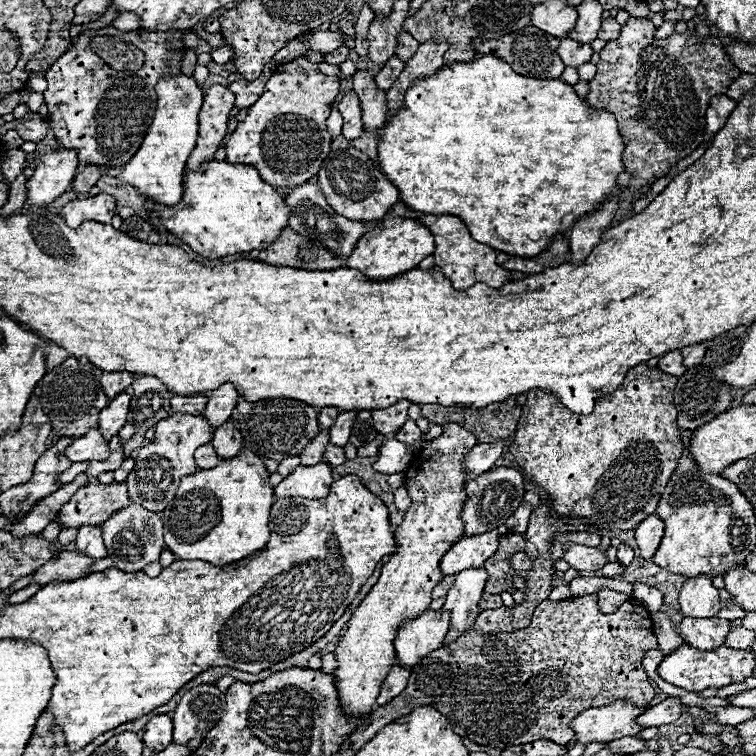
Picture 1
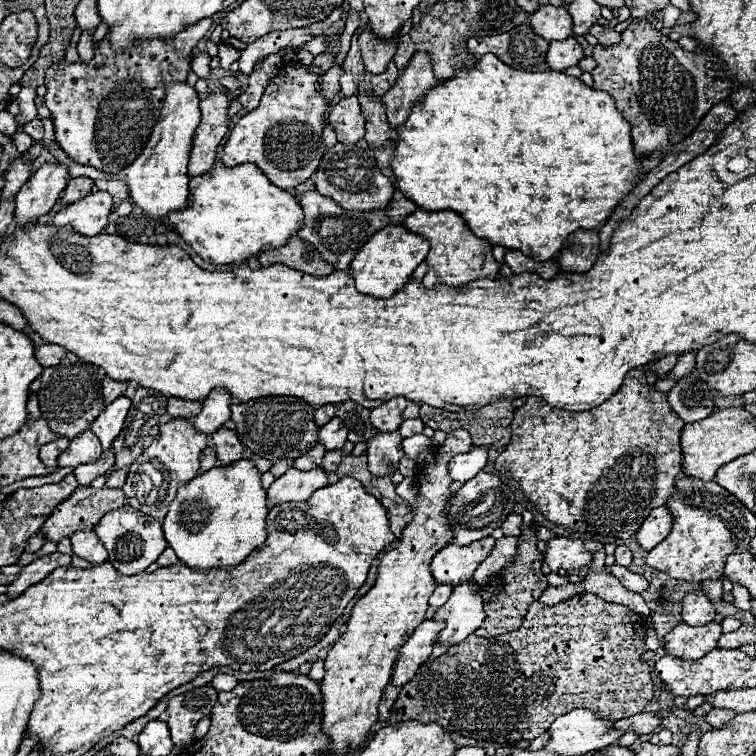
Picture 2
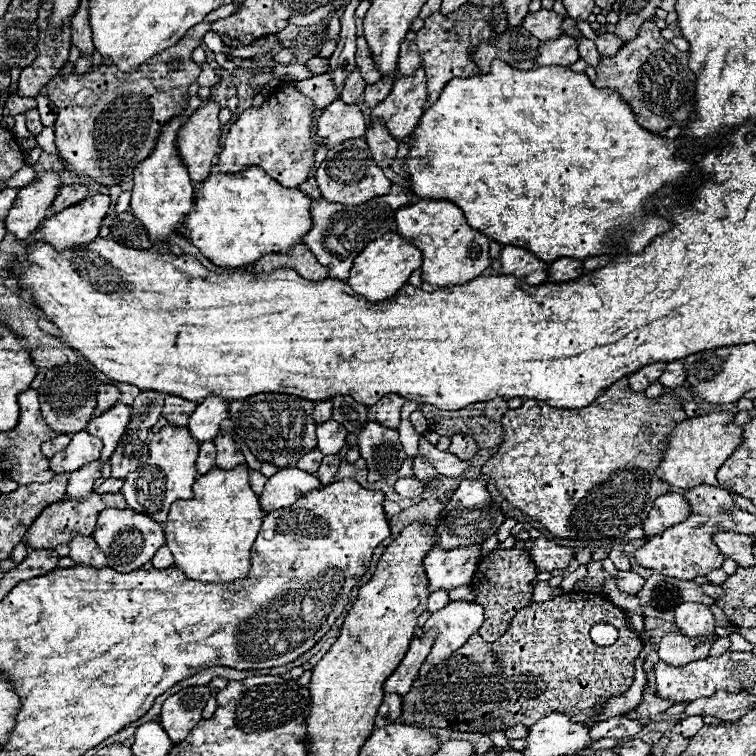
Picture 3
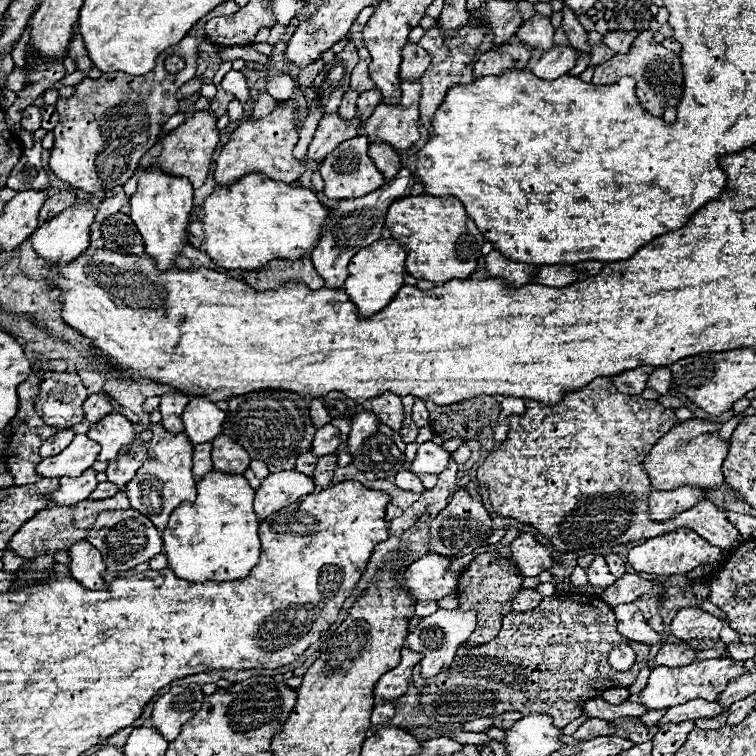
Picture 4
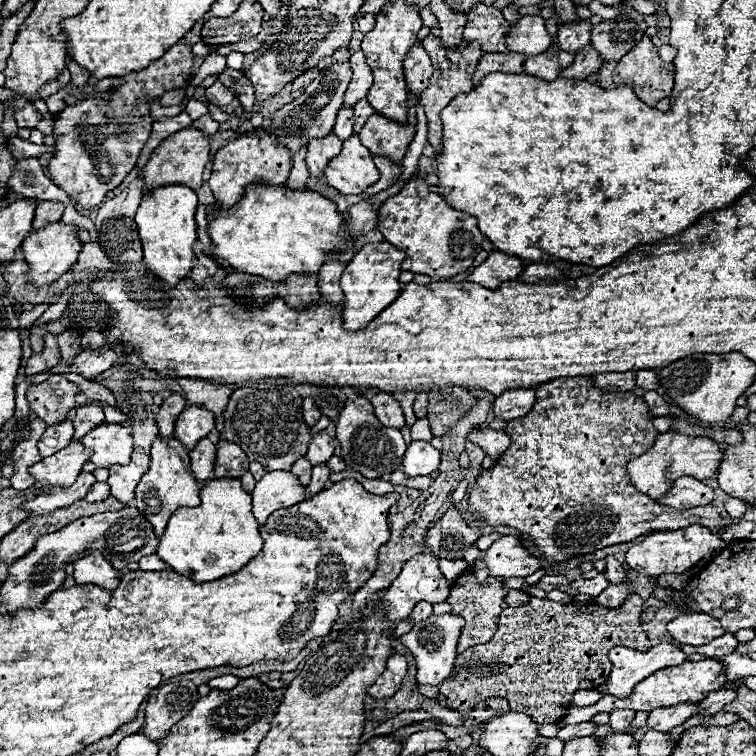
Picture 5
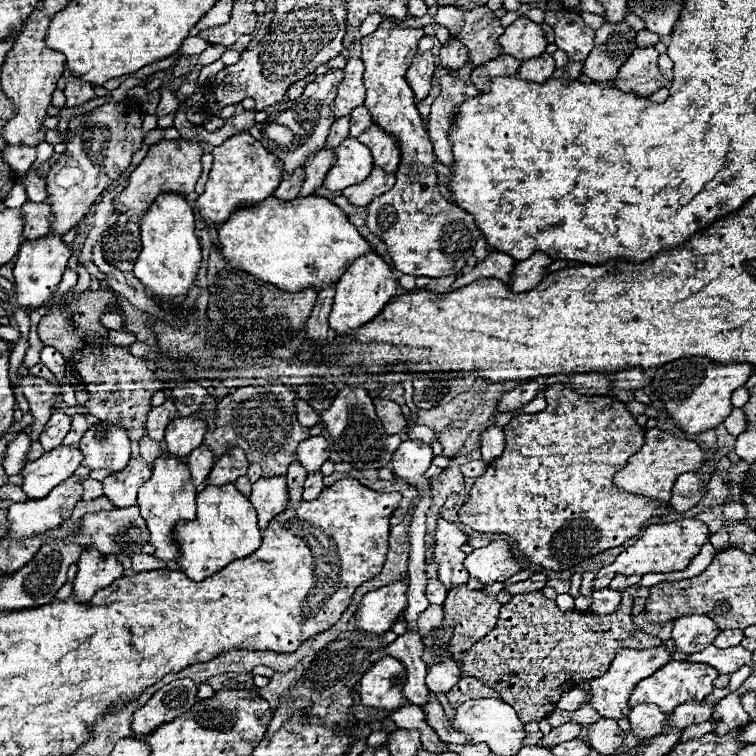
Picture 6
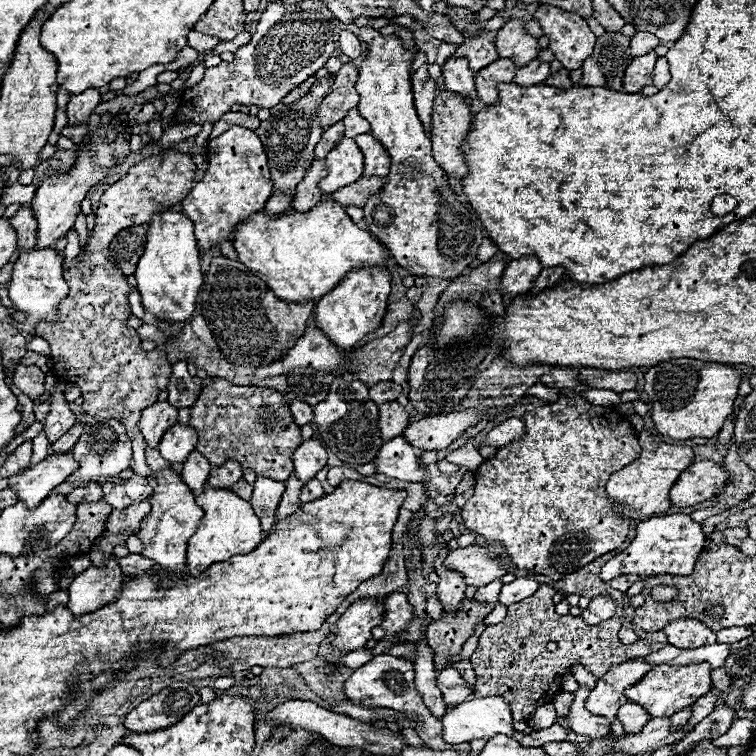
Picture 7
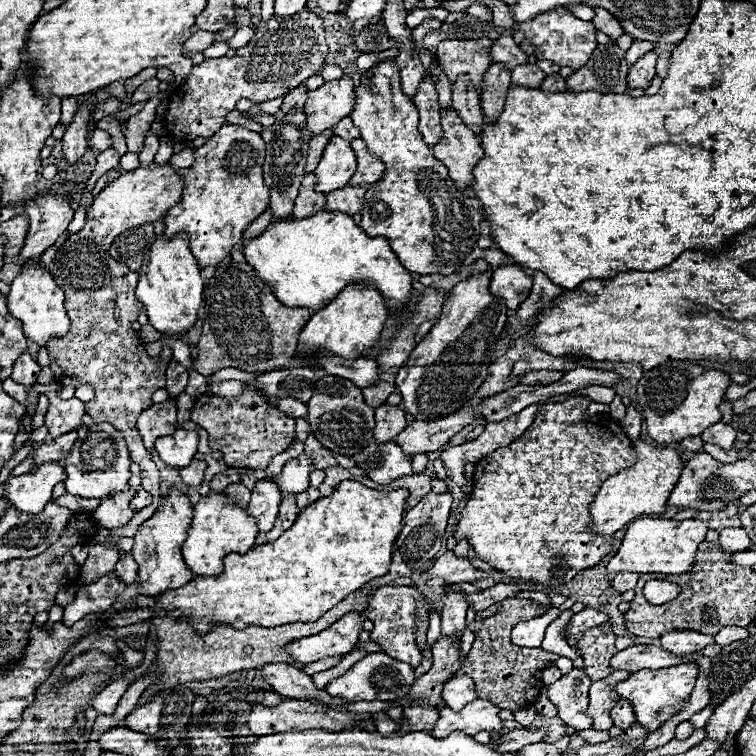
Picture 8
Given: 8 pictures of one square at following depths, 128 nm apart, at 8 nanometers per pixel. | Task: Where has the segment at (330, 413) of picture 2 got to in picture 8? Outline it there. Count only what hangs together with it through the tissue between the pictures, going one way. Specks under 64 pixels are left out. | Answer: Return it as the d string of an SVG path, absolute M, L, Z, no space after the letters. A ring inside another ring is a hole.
M280 398L276 406L278 406L284 414L288 414L290 418L296 418L296 420L308 416L308 408L306 408L306 404L302 404L302 402L294 400L294 398Z

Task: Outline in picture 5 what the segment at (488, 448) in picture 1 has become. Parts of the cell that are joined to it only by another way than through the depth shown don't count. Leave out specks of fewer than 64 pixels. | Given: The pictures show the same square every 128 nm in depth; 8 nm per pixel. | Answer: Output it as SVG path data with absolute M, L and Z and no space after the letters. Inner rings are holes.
M412 442L404 454L404 472L410 477L432 474L439 468L441 456L430 442Z

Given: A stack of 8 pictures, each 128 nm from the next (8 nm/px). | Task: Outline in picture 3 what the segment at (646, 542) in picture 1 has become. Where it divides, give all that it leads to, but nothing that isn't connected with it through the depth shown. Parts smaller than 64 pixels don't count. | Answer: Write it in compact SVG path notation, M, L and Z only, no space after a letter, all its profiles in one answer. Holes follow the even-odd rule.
M670 492L670 494L664 494L660 496L654 504L652 504L652 510L644 522L644 534L646 534L646 540L654 538L656 534L668 530L670 526L674 524L680 524L688 518L688 502L684 500L682 494L678 492Z

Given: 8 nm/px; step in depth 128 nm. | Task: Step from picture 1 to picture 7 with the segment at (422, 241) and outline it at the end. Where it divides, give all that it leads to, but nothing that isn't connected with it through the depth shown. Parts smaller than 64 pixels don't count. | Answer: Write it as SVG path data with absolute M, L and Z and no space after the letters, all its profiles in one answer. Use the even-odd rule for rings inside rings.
M364 266L348 272L334 290L330 290L316 306L316 324L318 328L338 346L350 348L360 342L366 334L380 328L388 294L392 288L392 276L384 266Z

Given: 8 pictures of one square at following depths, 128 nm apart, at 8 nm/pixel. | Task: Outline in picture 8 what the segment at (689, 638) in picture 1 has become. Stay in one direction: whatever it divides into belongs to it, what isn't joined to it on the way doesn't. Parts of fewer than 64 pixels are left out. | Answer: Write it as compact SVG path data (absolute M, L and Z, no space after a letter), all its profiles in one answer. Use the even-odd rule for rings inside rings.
M616 670L610 676L606 676L598 682L592 682L590 692L588 692L588 698L590 698L588 714L594 718L594 726L592 726L594 730L610 730L614 726L612 718L610 718L610 710L620 700L616 694L616 684L628 676L630 676L630 672Z

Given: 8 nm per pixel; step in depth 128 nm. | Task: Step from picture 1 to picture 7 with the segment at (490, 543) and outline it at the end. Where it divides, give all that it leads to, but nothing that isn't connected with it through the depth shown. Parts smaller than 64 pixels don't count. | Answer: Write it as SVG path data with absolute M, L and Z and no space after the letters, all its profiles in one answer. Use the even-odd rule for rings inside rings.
M364 598L354 602L334 626L332 646L340 650L360 650L372 638L372 630L384 618L384 598Z

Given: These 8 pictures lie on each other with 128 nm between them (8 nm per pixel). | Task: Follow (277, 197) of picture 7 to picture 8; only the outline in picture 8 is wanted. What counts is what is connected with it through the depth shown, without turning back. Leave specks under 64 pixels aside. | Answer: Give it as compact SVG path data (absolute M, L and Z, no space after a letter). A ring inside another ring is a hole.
M266 208L264 214L262 214L256 222L252 222L252 224L246 228L246 232L244 232L244 240L258 236L258 234L260 234L260 232L270 224L270 222L272 222L272 212L270 212L270 208Z

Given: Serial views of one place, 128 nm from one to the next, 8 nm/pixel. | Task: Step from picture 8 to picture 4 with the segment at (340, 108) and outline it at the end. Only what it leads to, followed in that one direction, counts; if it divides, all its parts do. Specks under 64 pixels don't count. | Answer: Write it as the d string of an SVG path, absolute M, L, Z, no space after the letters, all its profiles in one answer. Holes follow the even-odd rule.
M364 46L358 48L358 56L360 56L360 62L356 64L354 72L352 72L352 84L350 88L358 90L358 92L366 92L366 90L372 90L376 84L372 82L372 78L368 76L368 64L370 64L370 54Z

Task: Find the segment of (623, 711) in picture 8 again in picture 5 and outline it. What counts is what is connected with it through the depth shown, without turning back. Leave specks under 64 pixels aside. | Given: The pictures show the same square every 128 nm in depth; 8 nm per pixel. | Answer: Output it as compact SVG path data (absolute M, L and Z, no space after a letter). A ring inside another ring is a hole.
M682 702L678 706L658 708L658 710L650 712L648 728L654 728L658 732L670 732L672 728L680 726L682 722L686 722L692 716L696 716L698 712L700 712L698 704L688 704L688 702Z

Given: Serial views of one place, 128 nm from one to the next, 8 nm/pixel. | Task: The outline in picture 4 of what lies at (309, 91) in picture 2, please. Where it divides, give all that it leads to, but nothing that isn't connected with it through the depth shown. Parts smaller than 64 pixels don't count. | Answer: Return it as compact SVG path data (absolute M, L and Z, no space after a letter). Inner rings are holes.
M286 100L286 104L282 104L282 106L276 106L268 116L264 116L264 118L246 118L246 120L242 120L240 122L240 126L230 134L230 140L226 142L226 146L222 148L222 152L220 152L220 156L218 156L218 160L216 160L216 168L214 168L214 180L218 182L218 184L224 184L224 186L228 186L228 184L234 184L238 178L242 178L242 176L246 176L248 172L266 172L266 176L270 176L272 180L282 180L282 182L286 182L286 184L292 184L292 182L296 182L304 172L306 172L306 162L300 162L300 160L296 160L294 158L294 146L296 146L296 142L298 142L298 128L296 128L296 120L298 120L298 112L300 112L300 108L298 108L298 104L296 104L296 100Z

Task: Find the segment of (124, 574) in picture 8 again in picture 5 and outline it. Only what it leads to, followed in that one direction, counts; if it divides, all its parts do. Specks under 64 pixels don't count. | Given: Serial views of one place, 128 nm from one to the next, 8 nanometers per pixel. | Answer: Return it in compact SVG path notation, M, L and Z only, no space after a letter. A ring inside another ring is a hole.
M156 554L142 558L138 564L140 564L140 570L146 570L146 572L162 572L162 570L168 570L168 564L162 562Z

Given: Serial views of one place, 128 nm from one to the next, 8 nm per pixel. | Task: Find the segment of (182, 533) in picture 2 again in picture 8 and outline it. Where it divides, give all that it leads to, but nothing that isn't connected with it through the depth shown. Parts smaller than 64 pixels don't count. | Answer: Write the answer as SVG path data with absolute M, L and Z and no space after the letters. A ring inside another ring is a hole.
M210 490L208 496L200 498L200 502L194 506L194 520L188 532L188 538L182 546L184 562L194 574L214 576L222 572L222 558L226 554L246 554L254 548L258 536L256 520L248 514L246 506L238 506L230 496L224 492Z

